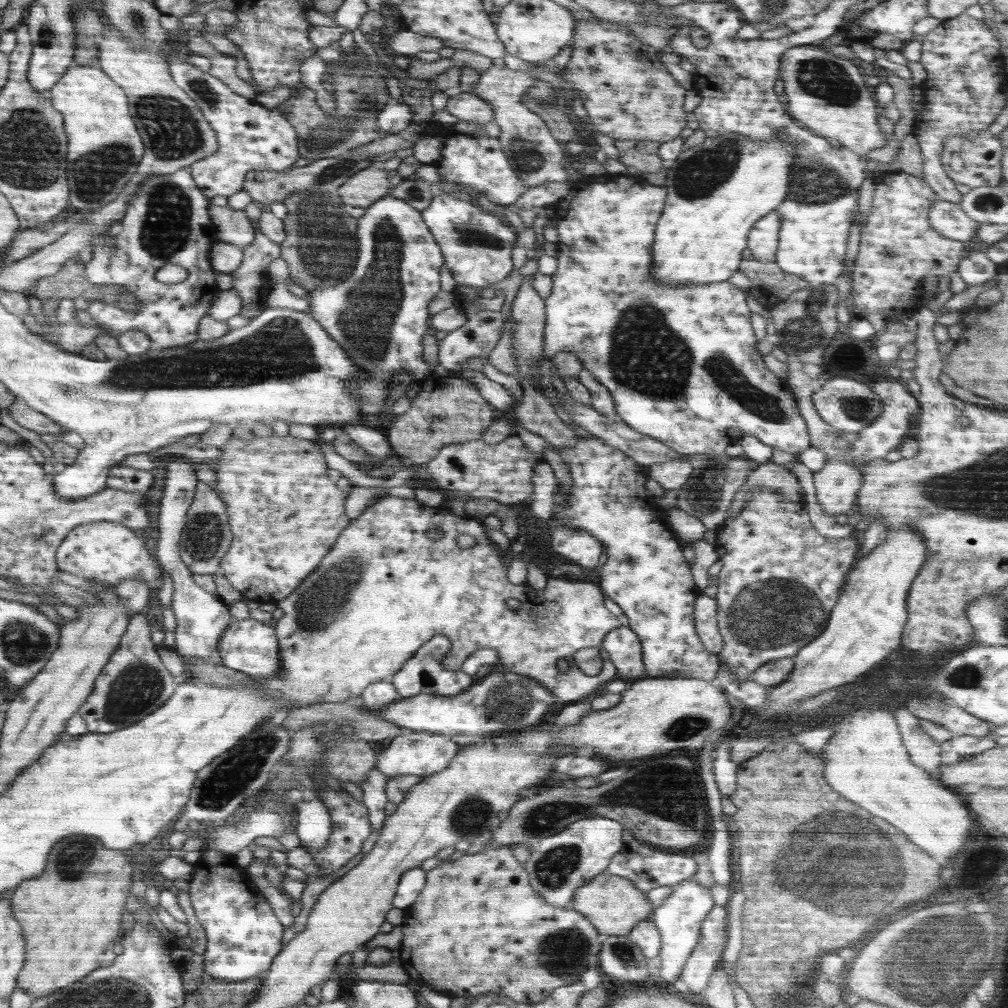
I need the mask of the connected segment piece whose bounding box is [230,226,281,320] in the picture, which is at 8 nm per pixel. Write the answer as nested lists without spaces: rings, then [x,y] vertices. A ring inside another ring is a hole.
[[[256,228],[255,237],[243,251],[243,262],[234,273],[232,289],[240,294],[243,306],[240,314],[252,320],[268,308],[270,284],[262,279],[272,260],[278,258],[281,252],[280,243],[272,242]]]

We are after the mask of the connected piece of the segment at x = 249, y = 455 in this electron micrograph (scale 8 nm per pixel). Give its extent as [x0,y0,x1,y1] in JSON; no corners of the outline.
[212,433,350,603]

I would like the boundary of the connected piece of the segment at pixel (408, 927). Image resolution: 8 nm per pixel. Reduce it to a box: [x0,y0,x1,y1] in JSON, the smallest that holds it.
[399,846,601,1004]

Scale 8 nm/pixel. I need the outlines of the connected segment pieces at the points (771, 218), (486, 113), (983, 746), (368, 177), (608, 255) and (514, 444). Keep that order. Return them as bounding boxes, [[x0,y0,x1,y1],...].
[[746,210,782,263],[446,93,494,124],[939,736,997,765],[336,165,392,208],[542,176,811,455],[426,433,546,504]]

